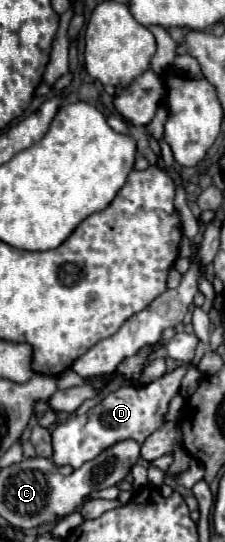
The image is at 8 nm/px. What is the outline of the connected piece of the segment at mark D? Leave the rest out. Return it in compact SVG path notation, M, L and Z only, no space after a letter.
M199 341L192 364L179 365L147 385L123 385L121 389L103 395L103 399L95 407L91 407L85 415L71 417L65 423L57 425L55 431L51 433L55 465L71 465L73 469L79 469L83 463L95 459L101 451L123 439L135 439L139 445L143 445L143 441L165 423L169 403L179 393L185 373L191 367L196 367L208 350L209 346Z

